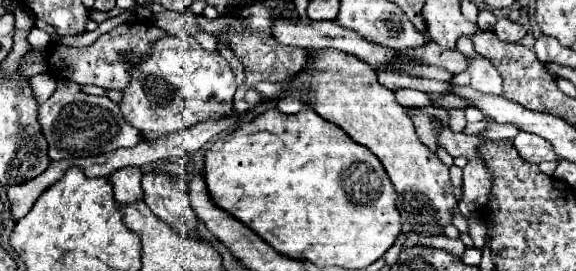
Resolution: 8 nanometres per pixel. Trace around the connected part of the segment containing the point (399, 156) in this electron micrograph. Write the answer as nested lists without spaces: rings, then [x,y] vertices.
[[[318,50],[316,58],[292,80],[292,90],[302,86],[312,86],[312,94],[306,100],[322,118],[340,126],[354,142],[380,158],[398,192],[398,210],[404,224],[418,236],[440,236],[442,228],[452,224],[454,210],[458,208],[458,198],[450,188],[450,170],[420,142],[406,108],[396,102],[392,90],[378,82],[376,70],[340,50]]]

